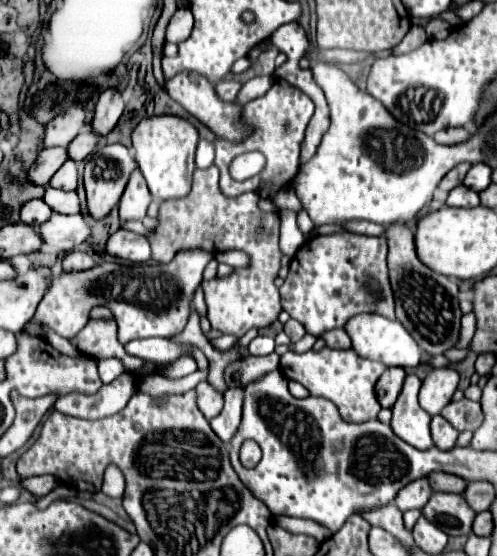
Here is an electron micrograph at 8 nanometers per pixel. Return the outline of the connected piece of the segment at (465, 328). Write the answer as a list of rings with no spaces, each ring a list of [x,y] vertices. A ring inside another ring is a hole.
[[[468,313],[462,317],[462,327],[460,327],[460,341],[456,343],[456,349],[464,349],[468,347],[472,335],[476,331],[476,319],[474,319],[474,313]]]

